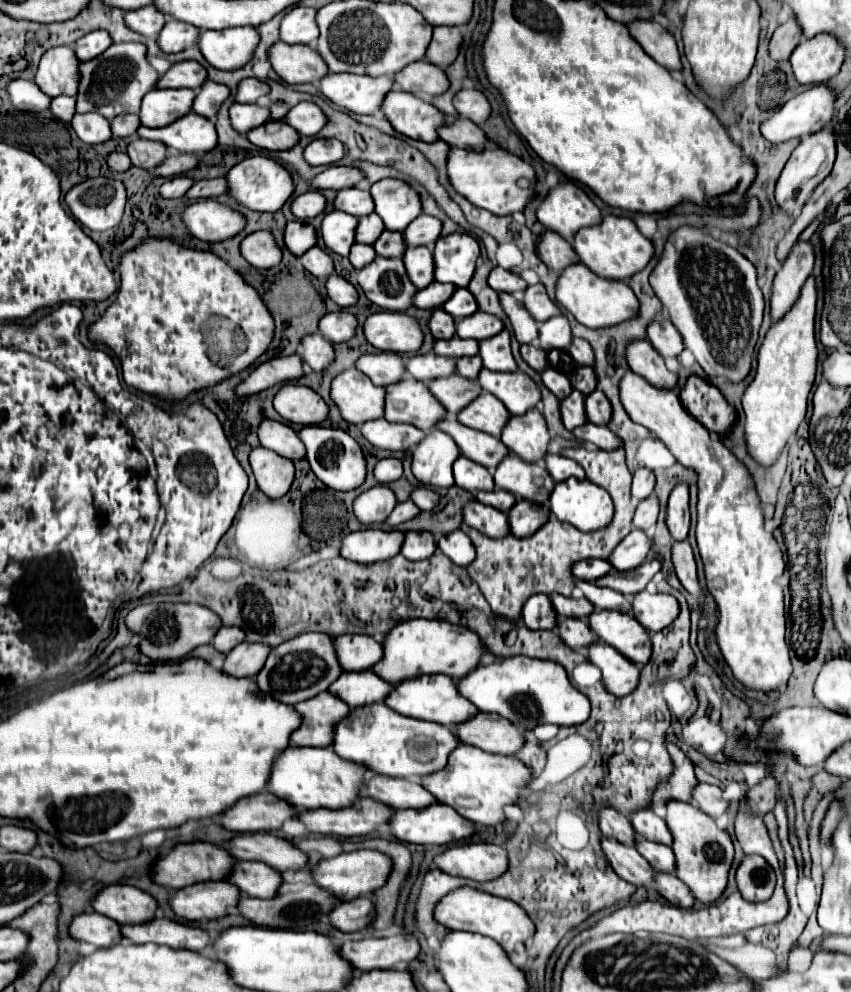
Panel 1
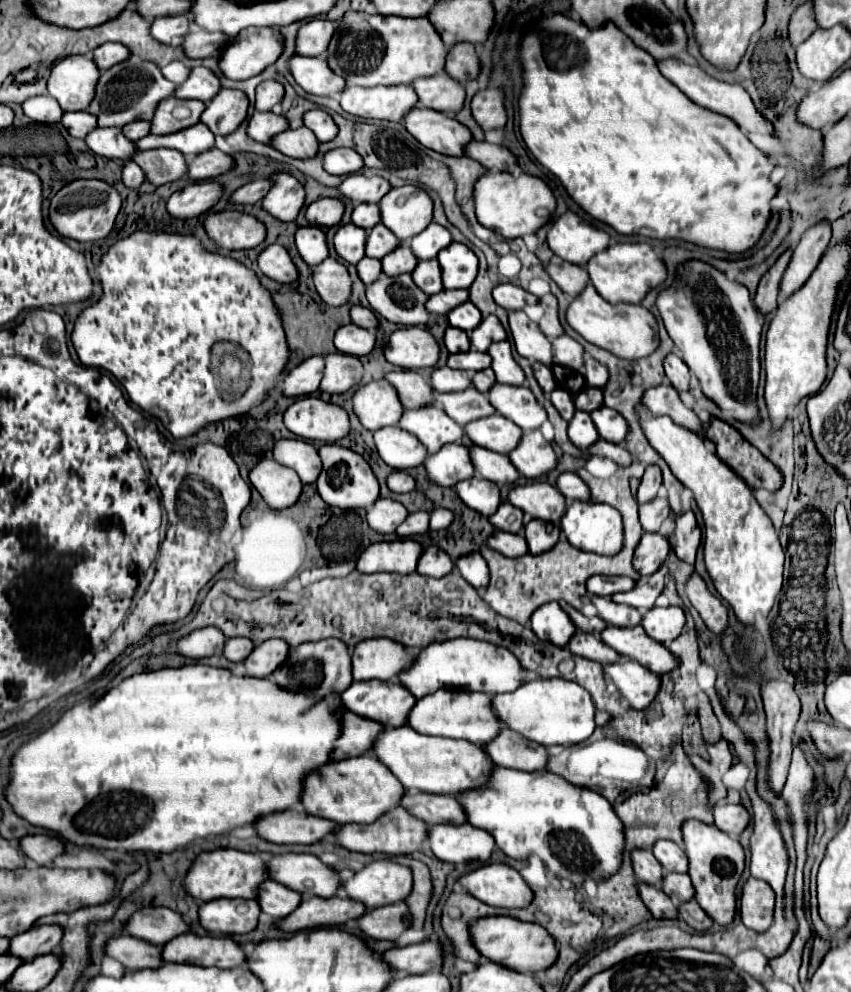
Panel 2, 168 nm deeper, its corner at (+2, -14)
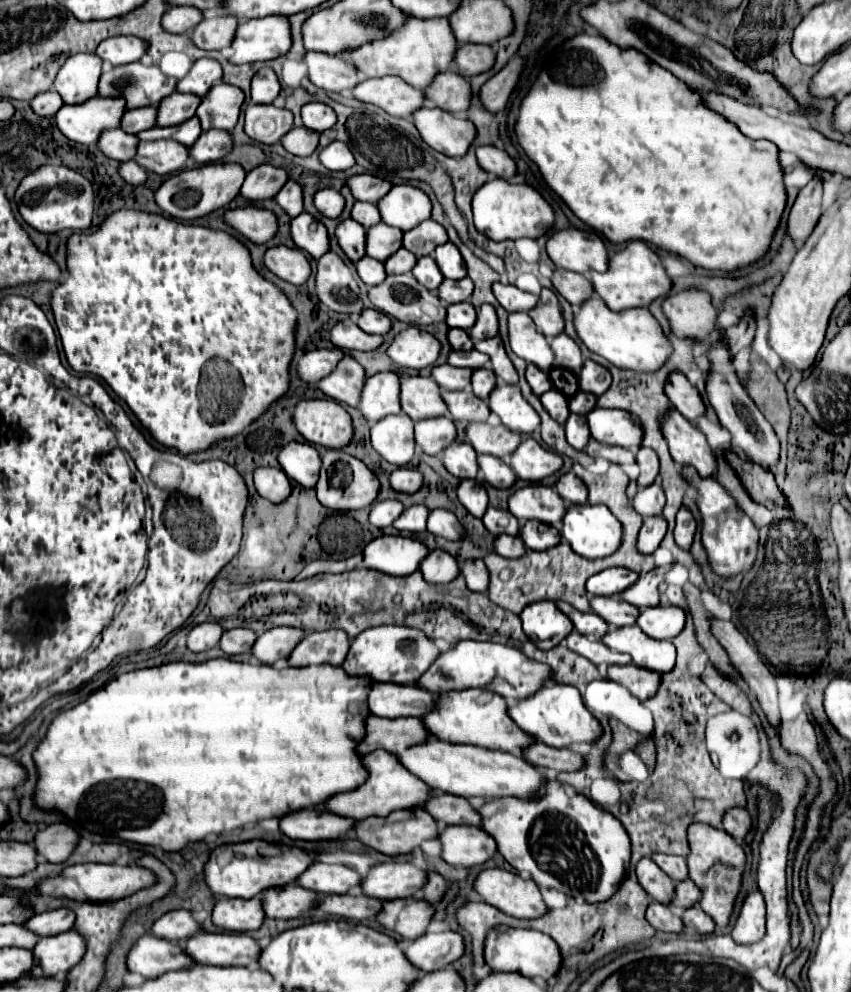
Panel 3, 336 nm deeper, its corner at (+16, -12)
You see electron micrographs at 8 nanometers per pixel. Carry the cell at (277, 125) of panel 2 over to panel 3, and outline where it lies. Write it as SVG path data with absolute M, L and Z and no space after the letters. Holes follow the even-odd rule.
M274 105L246 107L246 133L260 143L278 143L294 127L294 115Z

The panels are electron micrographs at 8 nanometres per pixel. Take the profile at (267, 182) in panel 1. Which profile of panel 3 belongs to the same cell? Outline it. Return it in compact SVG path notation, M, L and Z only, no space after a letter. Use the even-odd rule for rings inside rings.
M288 181L284 185L284 189L276 195L278 205L290 215L290 217L298 217L304 211L304 197L302 197L302 187L298 181Z

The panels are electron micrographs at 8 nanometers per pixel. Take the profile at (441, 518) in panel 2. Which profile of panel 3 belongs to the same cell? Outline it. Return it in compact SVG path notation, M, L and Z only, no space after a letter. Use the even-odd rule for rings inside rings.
M434 509L428 517L428 531L436 537L444 537L448 541L460 541L464 537L464 527L458 517L446 509Z

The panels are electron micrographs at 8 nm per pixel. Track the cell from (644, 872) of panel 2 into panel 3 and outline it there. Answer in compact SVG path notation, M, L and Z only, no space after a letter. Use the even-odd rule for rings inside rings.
M644 857L636 867L636 875L638 875L640 885L646 889L646 893L654 901L660 901L662 905L672 903L674 881L670 877L666 877L666 873L662 869L658 869L658 865L652 859Z

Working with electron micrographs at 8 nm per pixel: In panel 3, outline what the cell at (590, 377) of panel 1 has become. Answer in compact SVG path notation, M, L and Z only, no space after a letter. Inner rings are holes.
M578 391L574 397L570 397L570 411L572 413L578 413L578 415L588 415L594 407L596 407L596 401L598 397L592 395L592 393L584 393L584 391Z

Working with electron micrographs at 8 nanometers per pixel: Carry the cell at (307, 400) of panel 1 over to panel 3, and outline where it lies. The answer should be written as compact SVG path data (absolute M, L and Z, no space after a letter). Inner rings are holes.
M334 399L300 401L294 409L296 429L314 445L342 449L354 437L352 417Z

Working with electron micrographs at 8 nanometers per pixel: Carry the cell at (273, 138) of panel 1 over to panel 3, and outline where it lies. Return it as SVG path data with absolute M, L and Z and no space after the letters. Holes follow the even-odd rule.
M292 129L284 135L282 139L282 145L286 151L290 151L292 155L298 155L298 157L308 157L316 151L318 147L318 141L320 141L320 133L312 131L312 129Z

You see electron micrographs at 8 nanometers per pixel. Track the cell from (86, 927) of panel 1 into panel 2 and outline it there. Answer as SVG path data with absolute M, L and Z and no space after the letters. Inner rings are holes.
M130 935L110 937L106 941L104 951L108 957L120 961L126 969L132 969L132 971L162 965L162 959L158 959L158 947L156 945L142 943L140 939L134 939Z

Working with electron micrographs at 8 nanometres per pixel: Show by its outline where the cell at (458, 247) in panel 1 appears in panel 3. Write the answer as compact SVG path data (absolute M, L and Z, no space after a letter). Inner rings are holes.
M448 241L446 245L436 247L434 259L436 259L436 263L438 263L438 267L446 279L464 279L466 277L464 259L462 259L462 255L454 243Z

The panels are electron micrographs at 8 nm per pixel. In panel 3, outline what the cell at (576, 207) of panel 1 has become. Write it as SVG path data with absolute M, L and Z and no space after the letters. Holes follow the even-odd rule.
M564 229L554 233L546 245L548 257L558 269L590 275L590 271L608 271L608 253L598 233Z

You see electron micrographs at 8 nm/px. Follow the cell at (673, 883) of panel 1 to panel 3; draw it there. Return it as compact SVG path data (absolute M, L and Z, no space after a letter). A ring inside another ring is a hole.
M692 907L684 913L684 925L686 929L700 935L710 935L716 929L716 923L712 921L712 917L708 917L700 907Z

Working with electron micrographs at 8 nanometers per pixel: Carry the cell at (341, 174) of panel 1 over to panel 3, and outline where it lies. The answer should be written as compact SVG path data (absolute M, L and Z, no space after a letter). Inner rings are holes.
M362 173L362 175L354 175L350 179L350 189L352 189L352 195L356 201L378 203L392 189L392 183L376 177L376 175L370 175L370 173Z

